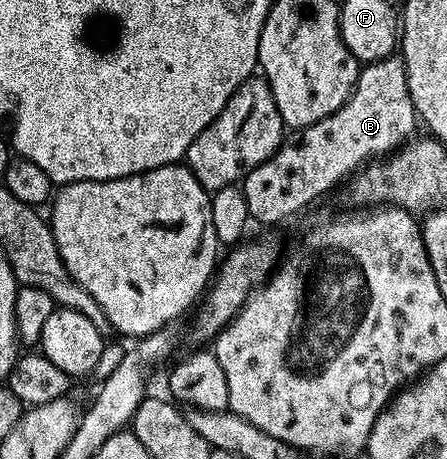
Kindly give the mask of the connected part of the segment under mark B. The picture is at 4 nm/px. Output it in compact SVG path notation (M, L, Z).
M390 58L364 65L353 96L335 114L286 135L270 160L250 170L243 181L250 217L256 223L277 224L295 215L340 180L348 181L366 164L397 151L416 128L419 121L407 90L405 61Z

